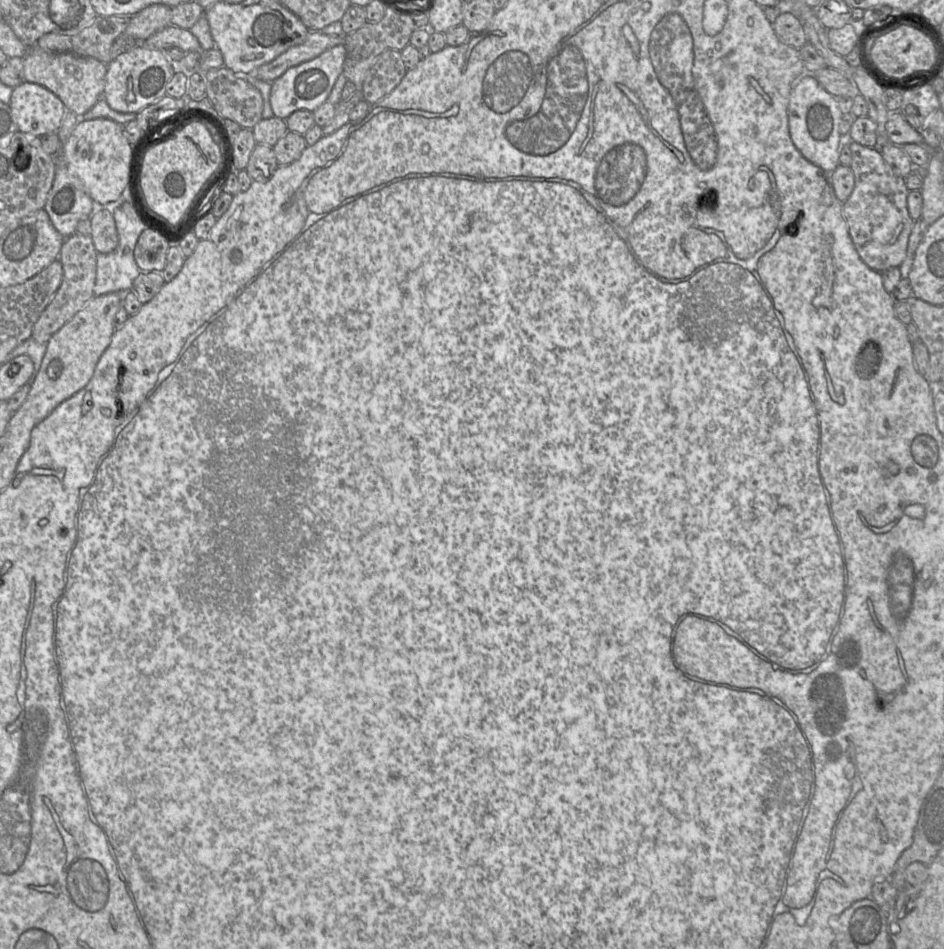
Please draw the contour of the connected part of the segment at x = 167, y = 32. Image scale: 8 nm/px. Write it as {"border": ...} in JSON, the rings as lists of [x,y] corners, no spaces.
{"border":[[[169,25],[151,35],[141,43],[142,47],[166,51],[170,48],[179,48],[187,52],[203,52],[198,39],[183,28]]]}

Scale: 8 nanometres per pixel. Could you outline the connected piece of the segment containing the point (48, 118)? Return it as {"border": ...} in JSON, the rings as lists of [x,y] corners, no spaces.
{"border":[[[26,81],[13,88],[9,106],[17,130],[33,136],[56,133],[66,110],[51,91]]]}

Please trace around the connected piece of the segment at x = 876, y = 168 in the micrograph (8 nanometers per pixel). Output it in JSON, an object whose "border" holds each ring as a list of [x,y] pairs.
{"border":[[[849,142],[852,152],[850,168],[854,174],[854,189],[843,203],[843,216],[853,244],[862,261],[880,273],[899,267],[906,257],[914,220],[907,207],[908,188],[905,178],[896,175],[882,157],[879,147],[867,147]]]}

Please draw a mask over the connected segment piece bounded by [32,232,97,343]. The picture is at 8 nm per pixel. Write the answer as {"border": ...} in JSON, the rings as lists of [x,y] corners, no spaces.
{"border":[[[75,232],[65,237],[58,256],[63,270],[62,281],[50,303],[34,324],[32,339],[36,342],[48,343],[51,337],[92,299],[96,279],[96,255],[90,235]]]}

